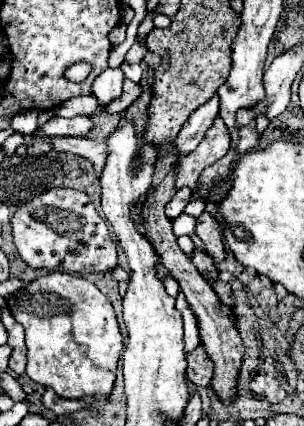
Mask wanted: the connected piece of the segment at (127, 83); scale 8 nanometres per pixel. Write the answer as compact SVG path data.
M125 79L123 84L123 94L118 98L118 100L114 100L112 102L112 106L108 106L108 112L124 112L138 96L142 94L142 88L140 88L140 84L136 84L136 82L132 82L132 80Z

